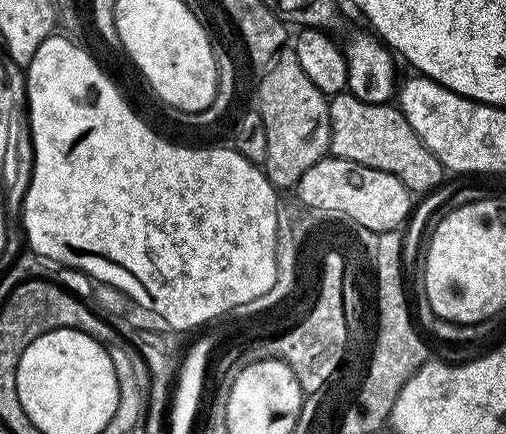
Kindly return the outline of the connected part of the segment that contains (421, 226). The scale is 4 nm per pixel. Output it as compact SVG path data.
M444 182L435 188L434 191L426 192L423 199L414 204L413 210L402 228L403 250L401 252L401 262L403 264L403 289L407 292L409 306L413 312L413 318L420 328L432 340L440 339L443 343L467 343L470 339L475 339L479 335L480 328L473 323L454 323L445 321L433 313L433 305L429 305L429 297L425 293L425 261L427 260L427 243L433 237L433 229L441 225L446 212L452 211L466 201L478 198L481 191L469 184Z

